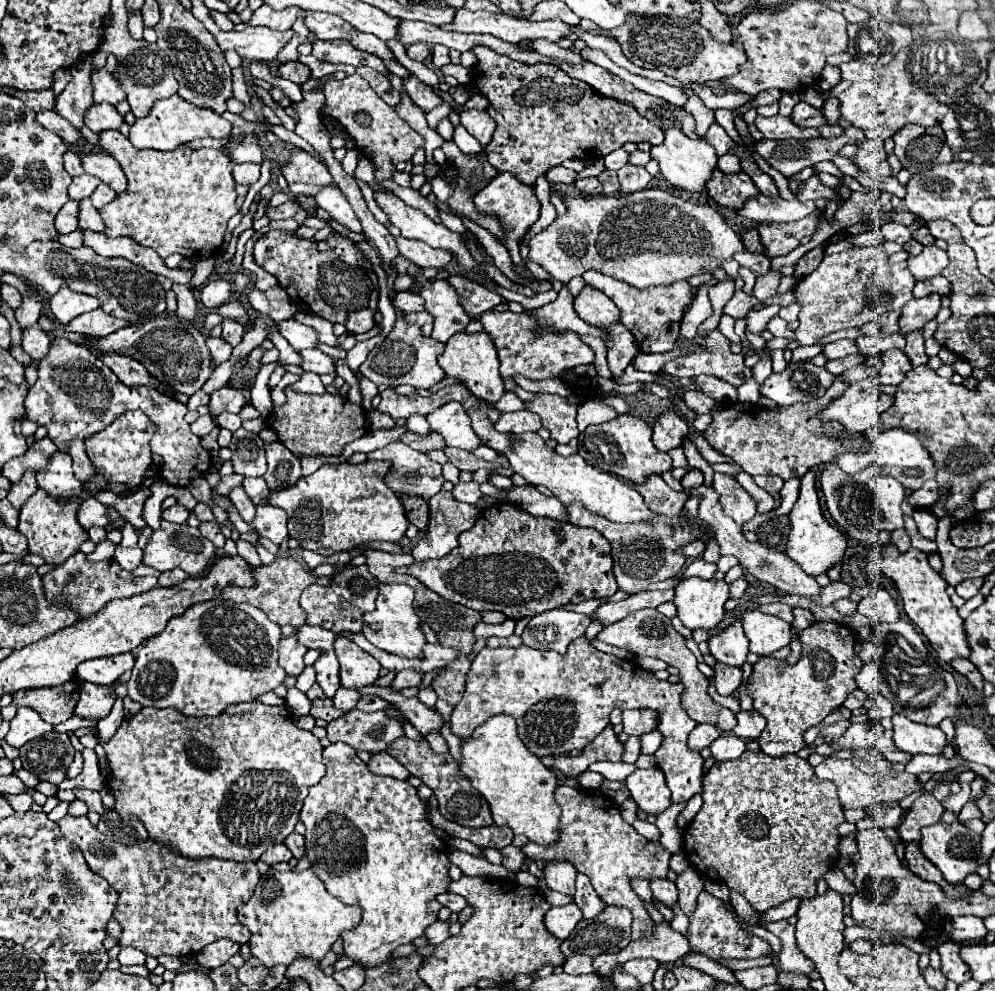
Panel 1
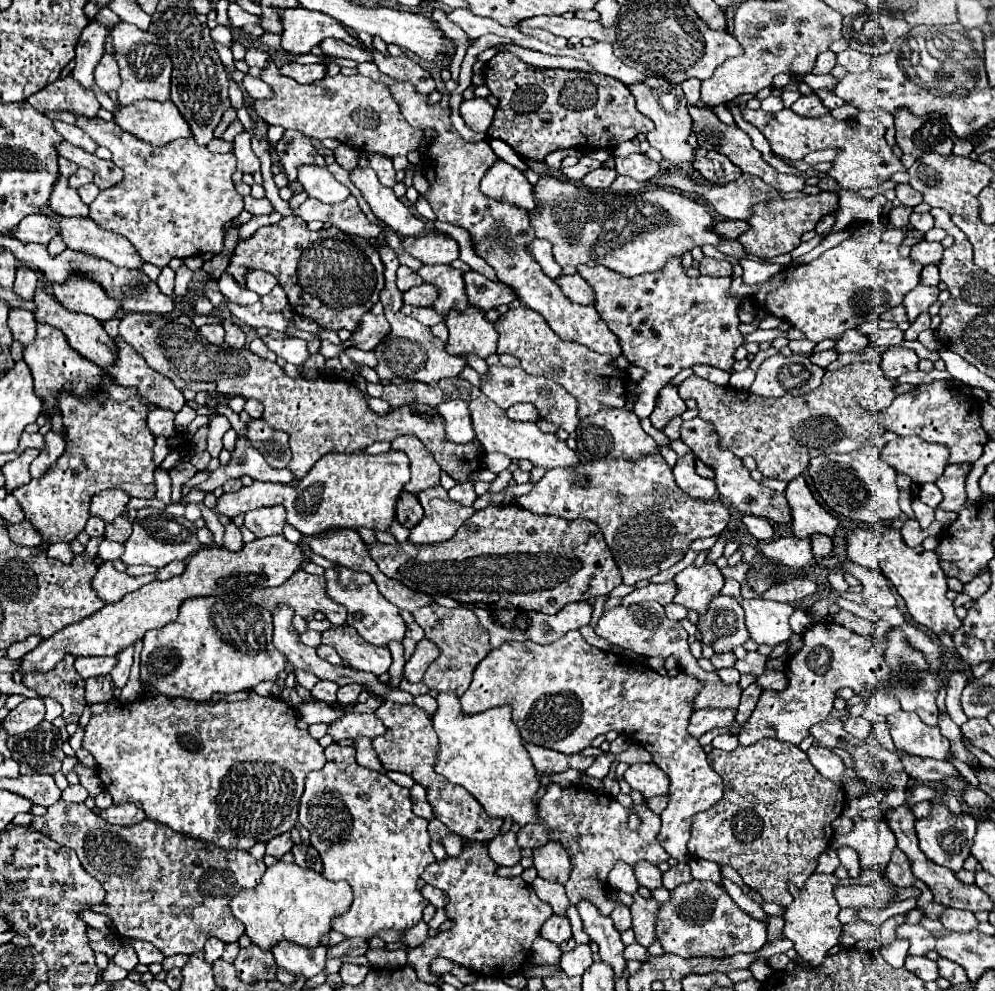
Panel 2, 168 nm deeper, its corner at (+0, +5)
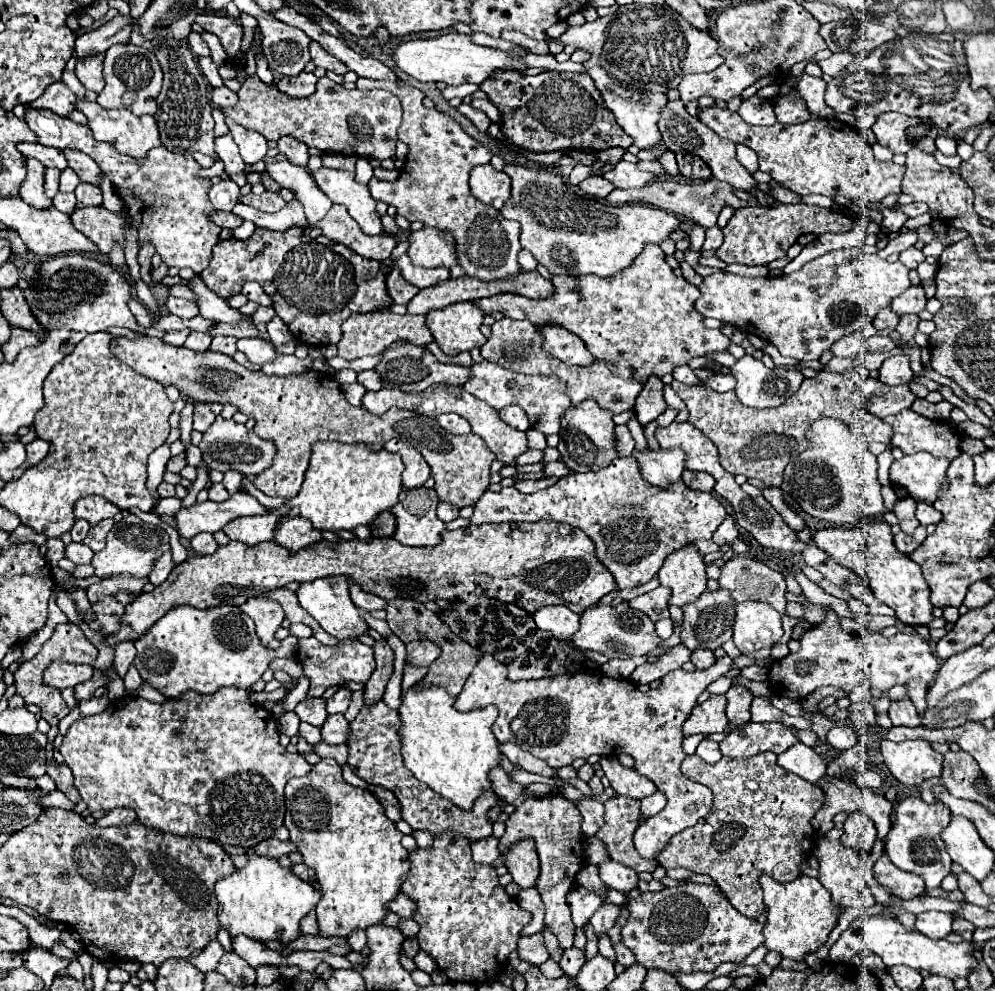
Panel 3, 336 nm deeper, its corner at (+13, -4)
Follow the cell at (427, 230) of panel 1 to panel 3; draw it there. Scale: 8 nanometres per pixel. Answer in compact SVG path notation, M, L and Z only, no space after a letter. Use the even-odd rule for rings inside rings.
M320 168L312 172L316 184L320 190L334 202L348 208L350 216L358 222L360 230L364 234L380 234L382 222L380 214L376 210L376 200L368 194L368 188L364 184L358 184L354 180L352 172L342 170L328 170Z

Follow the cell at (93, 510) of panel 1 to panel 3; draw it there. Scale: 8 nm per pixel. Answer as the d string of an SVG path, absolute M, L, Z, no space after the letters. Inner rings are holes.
M86 496L74 504L76 518L86 520L90 526L96 526L96 522L102 522L106 518L114 518L118 512L120 508L102 496Z

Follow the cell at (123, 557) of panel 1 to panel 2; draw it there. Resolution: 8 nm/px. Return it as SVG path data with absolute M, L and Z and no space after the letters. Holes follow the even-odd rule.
M103 539L99 545L99 551L97 551L97 557L101 557L103 561L115 561L121 557L121 549L123 549L121 543L113 543L109 539Z

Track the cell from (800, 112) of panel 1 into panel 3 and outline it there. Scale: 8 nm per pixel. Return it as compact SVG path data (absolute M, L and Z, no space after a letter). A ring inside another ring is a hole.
M792 90L788 96L780 96L776 102L776 118L780 124L800 124L810 118L810 112L796 90Z

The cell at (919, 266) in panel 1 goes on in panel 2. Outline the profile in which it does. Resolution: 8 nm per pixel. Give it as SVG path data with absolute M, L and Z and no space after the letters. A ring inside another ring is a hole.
M921 241L921 243L911 247L911 257L913 257L913 261L919 261L921 265L939 263L941 257L943 257L943 245L941 243Z

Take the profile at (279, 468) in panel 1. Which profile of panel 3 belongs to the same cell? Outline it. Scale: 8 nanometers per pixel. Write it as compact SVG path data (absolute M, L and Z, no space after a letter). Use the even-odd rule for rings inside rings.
M216 416L216 422L204 432L204 438L198 446L202 450L202 458L208 464L208 468L220 472L238 470L246 476L258 476L268 466L272 466L272 458L276 456L276 446L272 446L272 442L256 436L244 424L236 424L234 420L224 420L222 416Z

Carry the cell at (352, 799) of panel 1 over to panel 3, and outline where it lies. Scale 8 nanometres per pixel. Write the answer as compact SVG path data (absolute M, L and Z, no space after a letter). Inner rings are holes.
M326 758L326 760L320 760L318 764L312 766L312 772L308 776L302 776L302 778L292 778L288 780L286 784L286 828L290 830L290 840L298 846L298 852L304 856L304 864L314 868L316 870L316 878L318 878L318 884L320 884L320 890L322 890L322 900L320 904L316 906L316 916L318 916L318 928L320 928L320 934L322 936L348 936L352 934L354 930L366 930L368 926L374 926L374 924L382 924L384 918L390 914L390 910L386 908L388 902L392 902L392 898L396 898L400 894L400 886L402 882L408 878L408 870L410 870L410 860L408 860L408 852L406 848L400 844L402 840L402 832L398 832L396 824L384 814L384 806L382 802L376 798L376 794L372 794L370 790L366 788L356 788L352 784L348 784L344 778L342 778L342 768L338 766L338 762L332 762L332 758Z

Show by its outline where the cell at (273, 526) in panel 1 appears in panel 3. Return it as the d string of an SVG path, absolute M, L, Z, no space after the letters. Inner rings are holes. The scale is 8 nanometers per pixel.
M286 506L274 508L262 516L236 518L234 522L228 522L228 526L224 526L224 532L228 534L230 540L238 540L248 546L256 546L258 542L266 542L274 538L274 526L278 522L278 516L282 516L284 512L288 512Z

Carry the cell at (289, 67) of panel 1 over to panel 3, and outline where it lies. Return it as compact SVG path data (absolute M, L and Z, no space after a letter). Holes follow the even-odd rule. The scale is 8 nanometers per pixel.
M300 72L298 76L292 76L292 78L284 76L276 84L276 88L280 92L288 94L290 98L306 98L316 90L316 82L318 82L318 78L312 72Z

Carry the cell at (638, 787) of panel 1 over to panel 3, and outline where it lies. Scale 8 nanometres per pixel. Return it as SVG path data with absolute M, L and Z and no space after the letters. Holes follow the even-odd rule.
M602 756L600 764L602 764L606 778L610 780L610 786L620 796L642 800L658 790L646 776L640 776L632 768L624 768L614 756Z

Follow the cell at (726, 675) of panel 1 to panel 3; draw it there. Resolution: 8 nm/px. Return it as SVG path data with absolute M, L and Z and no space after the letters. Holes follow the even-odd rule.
M696 650L696 652L692 652L692 658L690 660L692 660L692 664L698 670L706 670L706 668L710 668L716 662L712 650Z

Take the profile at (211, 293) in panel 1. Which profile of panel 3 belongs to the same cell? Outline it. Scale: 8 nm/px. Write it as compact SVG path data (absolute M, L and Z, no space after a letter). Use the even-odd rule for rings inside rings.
M170 296L168 302L166 302L168 310L176 316L182 316L182 318L194 318L198 316L198 310L196 310L196 304L194 302L188 302L188 300L180 300L180 298L174 298Z

